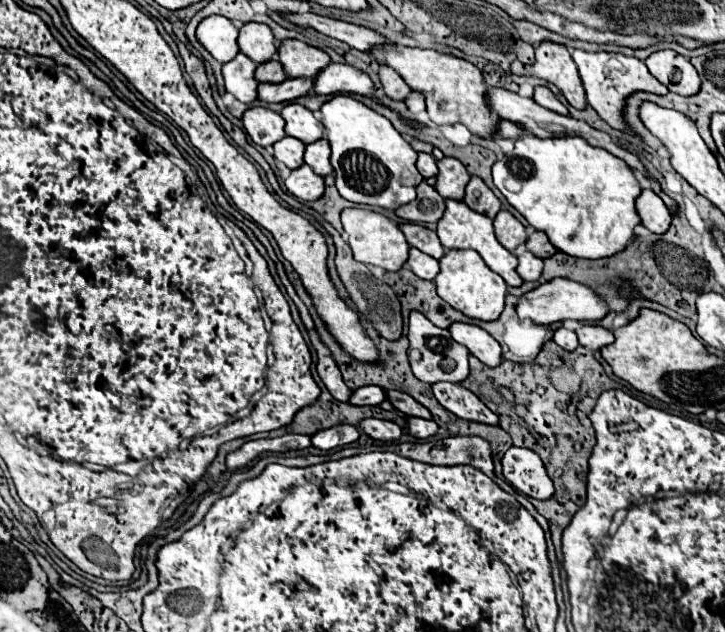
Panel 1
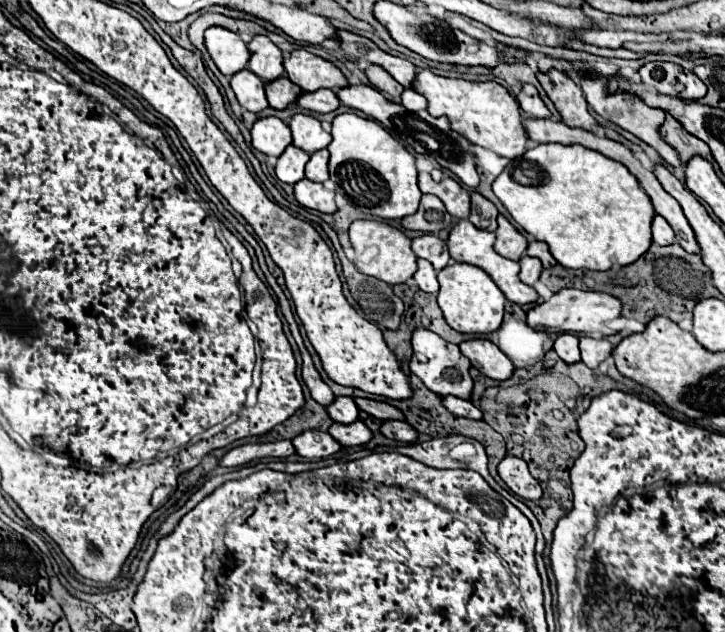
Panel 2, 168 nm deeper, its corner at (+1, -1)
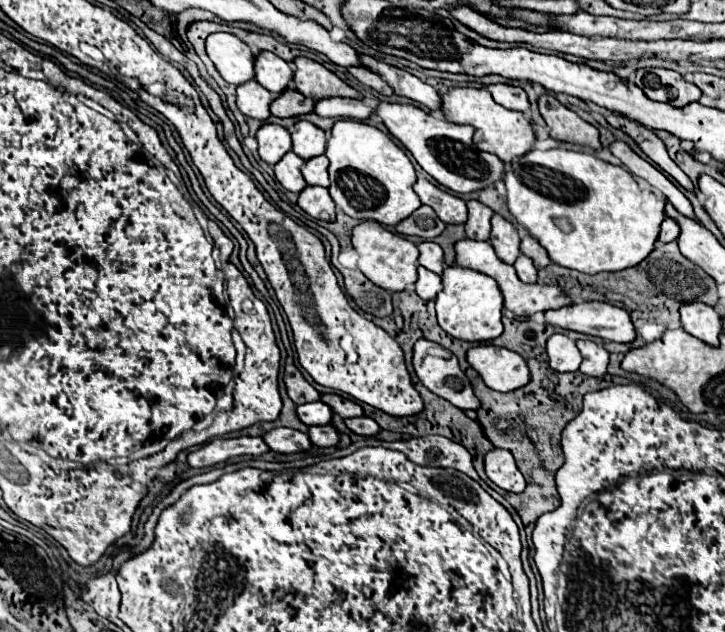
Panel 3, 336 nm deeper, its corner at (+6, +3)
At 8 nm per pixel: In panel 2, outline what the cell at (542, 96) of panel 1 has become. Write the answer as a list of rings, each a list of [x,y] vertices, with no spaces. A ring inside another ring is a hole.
[[[524,85],[516,99],[518,99],[518,103],[520,103],[520,107],[522,107],[522,111],[524,111],[526,115],[530,115],[530,117],[544,117],[544,119],[546,119],[546,117],[552,117],[550,109],[548,109],[546,103],[540,99],[538,89],[536,89],[534,85]]]

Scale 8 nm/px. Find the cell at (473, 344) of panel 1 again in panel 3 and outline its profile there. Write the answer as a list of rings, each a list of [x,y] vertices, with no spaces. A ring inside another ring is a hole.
[[[475,345],[467,353],[467,361],[483,377],[487,387],[501,393],[521,389],[531,379],[527,361],[519,353],[513,353],[509,349]]]

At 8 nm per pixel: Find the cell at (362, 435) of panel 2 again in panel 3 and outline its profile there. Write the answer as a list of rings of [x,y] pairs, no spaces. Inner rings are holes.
[[[331,425],[309,427],[307,435],[309,435],[311,445],[315,445],[315,447],[333,447],[339,441],[339,433]]]

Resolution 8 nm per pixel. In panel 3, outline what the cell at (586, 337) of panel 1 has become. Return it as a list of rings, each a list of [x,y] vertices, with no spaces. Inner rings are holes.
[[[577,341],[577,347],[583,355],[583,363],[581,363],[581,373],[589,375],[589,377],[603,377],[607,373],[607,363],[609,363],[609,353],[595,341]]]

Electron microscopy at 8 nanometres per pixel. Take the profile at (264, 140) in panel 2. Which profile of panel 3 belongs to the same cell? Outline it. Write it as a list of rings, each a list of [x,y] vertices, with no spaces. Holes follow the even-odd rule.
[[[265,123],[257,131],[257,141],[259,141],[259,157],[269,165],[277,165],[281,161],[281,157],[287,151],[291,151],[289,131],[279,125]]]

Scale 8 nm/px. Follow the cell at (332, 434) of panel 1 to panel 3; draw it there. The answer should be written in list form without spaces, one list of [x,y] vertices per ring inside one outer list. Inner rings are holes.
[[[289,427],[267,431],[263,435],[263,441],[275,453],[299,453],[299,451],[311,449],[311,441],[307,441],[307,433],[301,433]]]

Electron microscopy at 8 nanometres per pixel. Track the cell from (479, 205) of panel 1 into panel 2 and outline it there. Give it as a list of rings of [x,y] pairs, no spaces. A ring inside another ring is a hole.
[[[478,191],[470,193],[472,197],[472,211],[470,211],[470,221],[476,223],[478,229],[486,229],[486,231],[496,231],[496,217],[498,217],[498,209],[492,201],[488,201],[484,195],[480,195]]]

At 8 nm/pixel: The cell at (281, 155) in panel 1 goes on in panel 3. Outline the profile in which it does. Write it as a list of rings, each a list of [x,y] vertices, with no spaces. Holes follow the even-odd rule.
[[[289,151],[273,169],[275,169],[275,177],[277,181],[291,193],[301,193],[303,187],[307,187],[303,175],[301,175],[301,167],[303,167],[303,159],[295,157],[293,151]]]

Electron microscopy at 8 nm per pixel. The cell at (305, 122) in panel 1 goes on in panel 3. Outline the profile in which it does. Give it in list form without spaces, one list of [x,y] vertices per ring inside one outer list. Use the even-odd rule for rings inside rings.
[[[297,121],[293,127],[293,133],[291,133],[291,139],[293,139],[293,151],[309,161],[317,155],[323,155],[325,153],[325,133],[315,127],[313,123],[309,121]]]

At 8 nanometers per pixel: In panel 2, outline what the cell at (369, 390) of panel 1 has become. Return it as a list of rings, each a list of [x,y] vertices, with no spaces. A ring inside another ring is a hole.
[[[336,397],[336,401],[328,405],[328,415],[338,423],[352,423],[358,419],[360,409],[354,397]]]

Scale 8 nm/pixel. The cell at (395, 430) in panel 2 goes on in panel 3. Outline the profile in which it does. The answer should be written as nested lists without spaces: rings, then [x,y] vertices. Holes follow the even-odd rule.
[[[353,417],[353,419],[347,419],[345,425],[349,431],[353,431],[357,435],[365,435],[365,437],[375,435],[379,431],[379,425],[369,417]]]

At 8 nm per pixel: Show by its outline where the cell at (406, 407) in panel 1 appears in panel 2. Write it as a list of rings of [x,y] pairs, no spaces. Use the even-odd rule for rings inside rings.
[[[360,397],[360,399],[356,399],[356,405],[376,419],[384,419],[384,421],[404,419],[404,413],[388,401],[376,401],[376,399],[368,399],[368,397]]]

